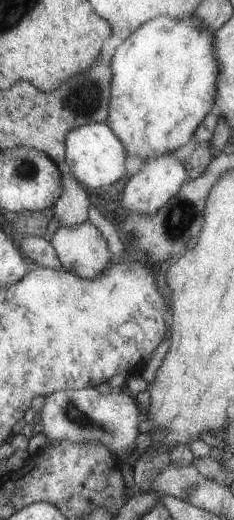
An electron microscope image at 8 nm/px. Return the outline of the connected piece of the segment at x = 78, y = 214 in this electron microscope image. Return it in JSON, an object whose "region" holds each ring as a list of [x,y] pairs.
{"region":[[[64,166],[60,167],[62,175],[62,194],[54,202],[49,216],[54,217],[58,227],[72,227],[87,221],[88,193],[77,186],[77,180]]]}

